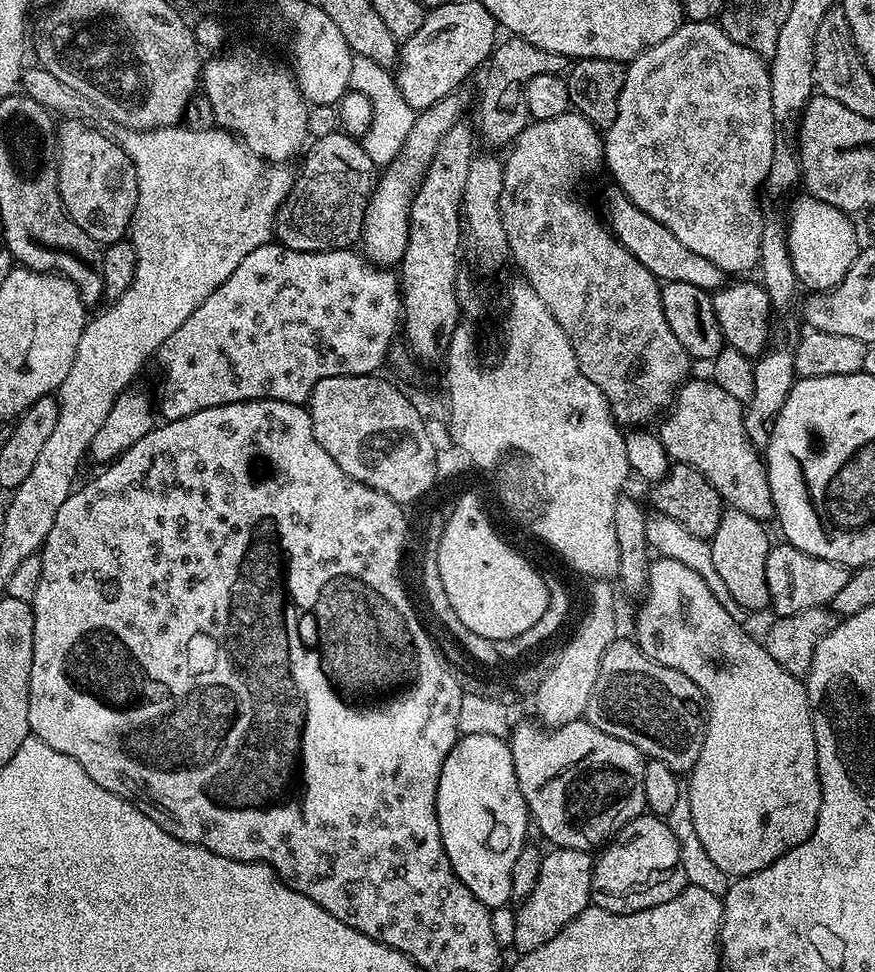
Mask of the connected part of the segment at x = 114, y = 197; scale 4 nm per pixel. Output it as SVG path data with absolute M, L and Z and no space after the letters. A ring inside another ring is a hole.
M64 118L59 121L56 129L56 149L60 155L58 190L68 217L102 246L117 244L119 240L125 239L132 227L132 211L138 202L138 178L130 158L120 149L119 143L103 136L98 129L83 124L80 118Z

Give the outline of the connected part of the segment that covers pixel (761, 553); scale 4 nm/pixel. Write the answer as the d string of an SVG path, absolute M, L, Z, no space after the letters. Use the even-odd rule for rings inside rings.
M728 508L718 522L718 530L714 530L712 539L712 557L719 577L726 584L730 595L739 606L749 614L760 612L769 607L770 590L766 586L766 558L770 547L768 532L763 523L750 514L742 514L742 510Z

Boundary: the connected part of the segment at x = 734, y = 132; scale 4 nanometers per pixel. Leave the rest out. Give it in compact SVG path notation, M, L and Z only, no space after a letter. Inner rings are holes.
M711 20L692 21L681 23L670 38L658 42L658 46L641 52L635 60L627 65L624 74L622 94L618 98L618 118L606 130L604 141L604 164L612 171L616 179L615 187L627 196L629 202L638 206L654 222L662 222L686 250L694 250L694 254L702 254L709 262L714 262L725 274L748 274L760 263L760 247L762 246L762 226L765 213L760 212L759 196L762 196L764 180L770 170L770 158L774 158L776 145L777 123L772 113L770 102L770 74L765 57L754 54L754 50L746 50L746 46L738 46L734 38L730 38L721 30L719 23Z

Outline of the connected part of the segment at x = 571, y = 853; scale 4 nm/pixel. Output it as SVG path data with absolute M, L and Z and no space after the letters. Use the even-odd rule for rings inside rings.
M558 847L544 852L542 870L538 870L538 883L517 907L520 909L516 912L516 925L512 928L512 944L517 948L517 953L533 952L538 950L538 946L546 946L546 942L550 942L562 926L574 922L582 910L589 908L594 891L593 867L592 852Z

